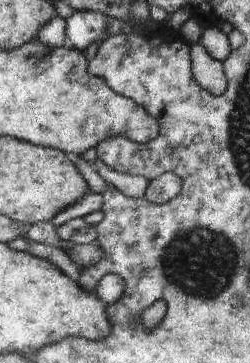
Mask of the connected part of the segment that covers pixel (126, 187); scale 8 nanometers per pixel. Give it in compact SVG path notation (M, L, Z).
M96 160L92 168L100 174L100 177L113 188L116 188L123 197L142 199L150 181L143 177L118 173L108 168L101 160Z

